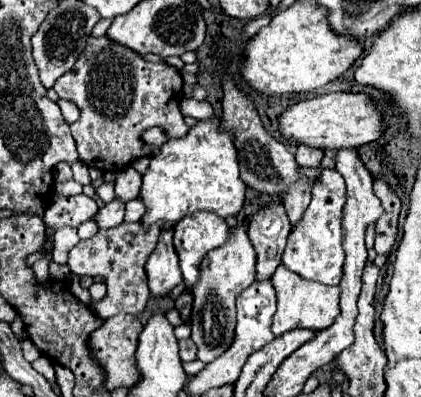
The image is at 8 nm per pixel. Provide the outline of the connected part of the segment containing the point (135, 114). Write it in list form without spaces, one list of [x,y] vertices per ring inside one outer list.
[[[106,34],[98,38],[96,36],[88,38],[88,44],[82,56],[78,58],[78,62],[70,72],[58,78],[58,82],[54,84],[54,90],[60,100],[70,100],[78,106],[80,118],[70,126],[72,138],[78,146],[80,160],[100,170],[118,172],[142,156],[156,156],[158,150],[148,150],[148,146],[140,140],[142,132],[152,126],[164,128],[168,132],[168,138],[178,138],[178,136],[184,136],[184,132],[188,132],[188,126],[184,124],[180,104],[178,104],[178,100],[182,100],[180,70],[176,70],[166,62],[148,62],[138,52],[132,52],[130,48],[118,44]]]

